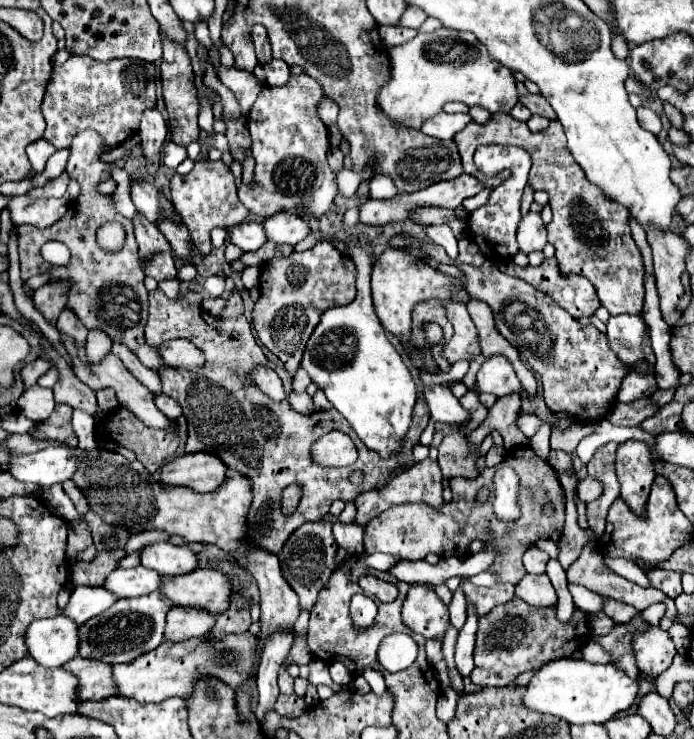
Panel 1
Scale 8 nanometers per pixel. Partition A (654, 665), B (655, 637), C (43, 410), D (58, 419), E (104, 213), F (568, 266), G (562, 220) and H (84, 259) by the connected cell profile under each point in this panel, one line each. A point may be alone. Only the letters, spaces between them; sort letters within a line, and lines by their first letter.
A B
C
D
E H
F G

